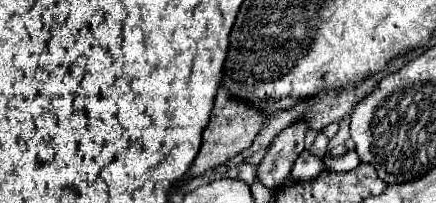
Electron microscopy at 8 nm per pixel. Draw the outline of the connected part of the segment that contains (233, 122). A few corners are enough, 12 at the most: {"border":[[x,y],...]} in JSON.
{"border":[[220,88],[188,176],[248,148],[264,112]]}

